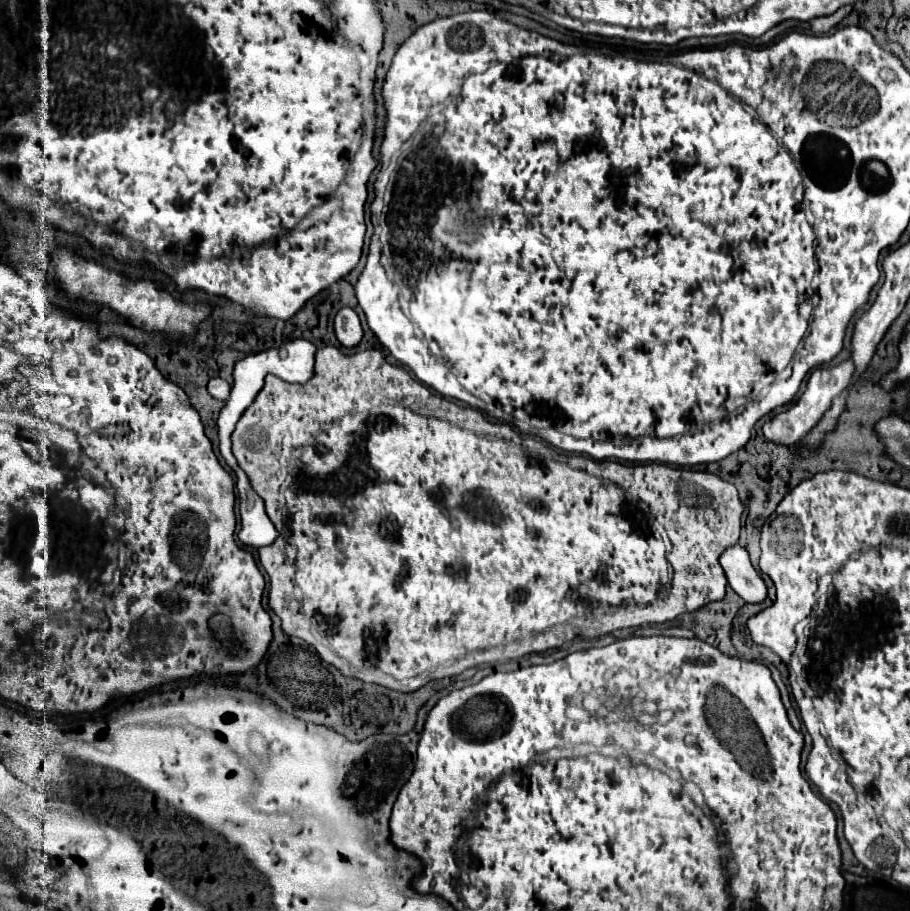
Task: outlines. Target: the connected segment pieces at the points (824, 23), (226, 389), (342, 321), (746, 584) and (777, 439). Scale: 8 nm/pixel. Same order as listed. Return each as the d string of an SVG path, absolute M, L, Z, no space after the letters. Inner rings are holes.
M842 6L842 8L838 8L838 12L834 12L834 14L830 14L830 16L814 18L814 20L810 22L810 30L812 30L814 34L826 34L826 32L830 32L834 26L840 24L842 18L846 18L846 16L850 14L850 10L852 10L852 6Z
M220 378L211 379L208 382L208 392L212 398L216 400L228 400L228 394L230 394L230 384L226 380Z
M342 308L334 320L334 332L342 346L354 348L362 340L362 324L352 308Z
M742 546L728 548L720 558L730 588L744 598L746 604L760 604L766 600L766 586L760 574L750 564L748 552Z
M844 360L842 364L834 366L834 368L816 368L808 380L808 388L806 392L800 396L800 400L790 406L788 410L772 416L770 420L764 422L762 430L764 430L764 436L774 442L774 444L782 444L782 446L792 446L796 442L800 442L808 432L810 428L822 418L822 414L830 408L830 402L834 396L838 396L846 386L848 386L848 380L854 372L854 366L850 360Z

